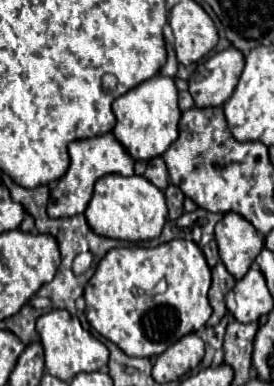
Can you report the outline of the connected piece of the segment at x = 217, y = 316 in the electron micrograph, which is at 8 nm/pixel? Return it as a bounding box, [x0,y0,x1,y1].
[207,262,235,326]

